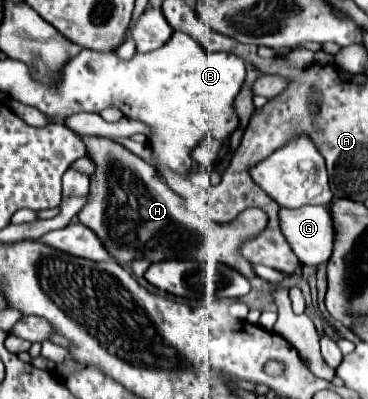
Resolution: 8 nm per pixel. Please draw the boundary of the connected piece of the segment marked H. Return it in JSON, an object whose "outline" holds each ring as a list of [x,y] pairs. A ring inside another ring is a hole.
{"outline":[[[79,136],[79,138],[83,138],[83,144],[87,146],[87,156],[95,162],[95,172],[89,176],[91,198],[87,200],[87,206],[83,206],[79,220],[81,224],[85,224],[97,234],[97,238],[103,242],[103,246],[115,258],[115,262],[119,260],[121,266],[125,266],[139,258],[147,258],[149,262],[161,262],[163,258],[165,260],[195,258],[199,262],[215,260],[215,262],[227,262],[227,266],[235,266],[235,270],[239,270],[249,280],[255,278],[251,262],[247,262],[245,258],[239,258],[239,246],[247,238],[253,238],[255,234],[263,232],[263,228],[267,226],[267,214],[263,210],[247,208],[243,210],[243,214],[239,214],[235,222],[227,222],[223,226],[219,226],[217,222],[205,222],[203,226],[201,220],[183,206],[183,200],[167,186],[167,182],[159,176],[159,172],[149,162],[141,160],[139,156],[135,156],[133,152],[129,152],[125,146],[121,146],[115,140],[101,138],[101,136]],[[153,248],[157,248],[157,256],[151,256]]]}

